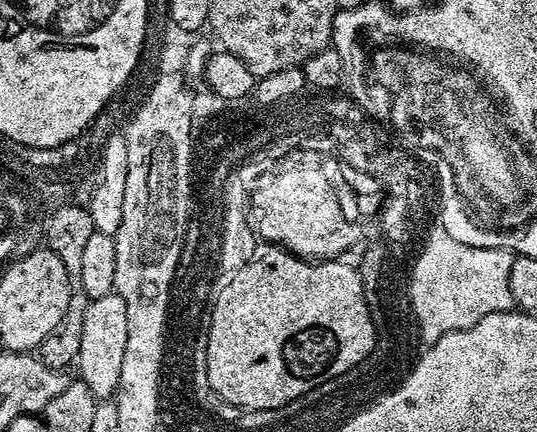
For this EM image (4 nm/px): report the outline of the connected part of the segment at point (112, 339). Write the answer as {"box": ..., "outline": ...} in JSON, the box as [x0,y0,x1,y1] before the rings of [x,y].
{"box":[77,294,129,398],"outline":[[[116,294],[102,296],[88,303],[85,322],[81,322],[81,346],[77,357],[78,379],[93,390],[96,398],[114,397],[119,389],[121,364],[124,361],[129,321],[126,318],[125,302]]]}

